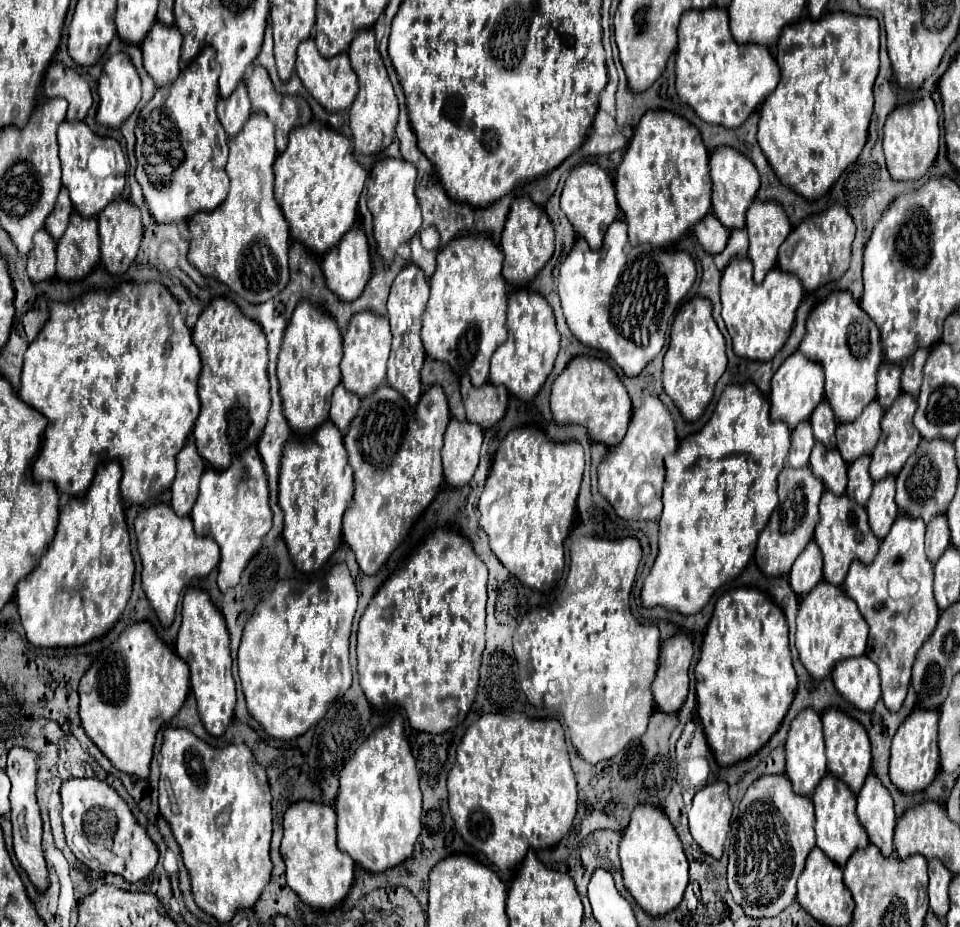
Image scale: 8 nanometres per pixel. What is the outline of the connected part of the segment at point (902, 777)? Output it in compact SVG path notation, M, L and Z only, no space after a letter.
M916 708L896 732L896 738L892 740L892 754L890 754L890 778L900 790L918 792L924 790L934 780L940 766L938 720L940 720L938 710Z

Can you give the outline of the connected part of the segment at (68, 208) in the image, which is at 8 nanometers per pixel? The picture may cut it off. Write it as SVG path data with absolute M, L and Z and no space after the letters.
M62 186L60 194L58 194L58 200L56 200L56 206L50 212L50 216L46 218L46 230L52 234L54 240L58 240L60 234L64 234L72 210L74 210L74 206L72 206L72 200L68 196L68 190Z

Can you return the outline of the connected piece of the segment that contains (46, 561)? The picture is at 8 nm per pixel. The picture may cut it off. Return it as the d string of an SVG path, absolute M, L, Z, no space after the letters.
M118 460L100 464L88 494L72 498L62 508L54 540L36 568L20 580L16 604L26 638L34 646L82 646L106 634L124 612L132 592L134 556L124 520L120 482L122 466Z

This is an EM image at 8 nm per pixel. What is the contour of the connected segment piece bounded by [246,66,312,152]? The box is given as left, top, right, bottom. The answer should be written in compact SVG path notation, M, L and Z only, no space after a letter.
M258 66L252 70L248 82L248 94L254 112L264 112L276 122L276 148L284 152L288 144L288 134L294 126L308 124L312 120L312 110L306 98L294 94L278 94L268 72Z

